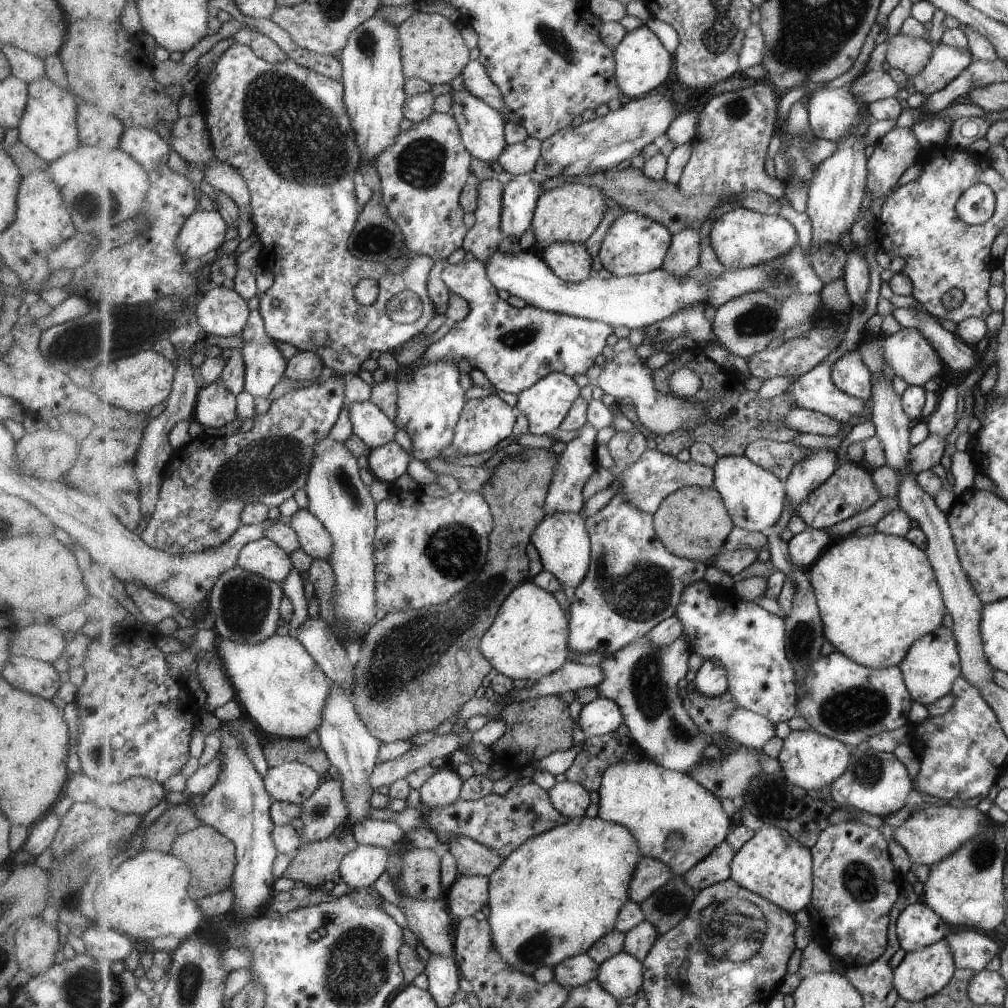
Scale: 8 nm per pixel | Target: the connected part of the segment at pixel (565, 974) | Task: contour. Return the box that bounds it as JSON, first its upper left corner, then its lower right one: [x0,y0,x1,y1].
[553,954,600,990]

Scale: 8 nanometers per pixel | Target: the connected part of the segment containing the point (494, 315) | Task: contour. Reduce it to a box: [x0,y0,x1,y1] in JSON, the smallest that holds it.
[420,258,615,395]

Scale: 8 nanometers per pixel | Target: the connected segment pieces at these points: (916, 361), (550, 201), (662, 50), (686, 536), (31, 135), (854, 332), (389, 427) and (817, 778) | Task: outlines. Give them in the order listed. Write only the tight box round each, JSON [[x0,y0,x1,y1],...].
[[883,327,943,386],[532,182,607,251],[616,24,675,99],[655,487,736,562],[16,76,80,163],[788,239,881,426],[347,400,397,450],[777,728,854,791]]

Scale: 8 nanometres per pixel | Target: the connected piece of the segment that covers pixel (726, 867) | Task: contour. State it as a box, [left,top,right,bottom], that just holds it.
[684,840,735,893]

